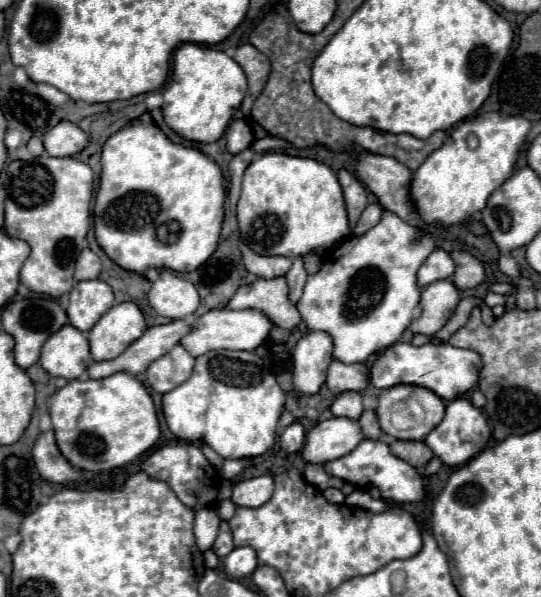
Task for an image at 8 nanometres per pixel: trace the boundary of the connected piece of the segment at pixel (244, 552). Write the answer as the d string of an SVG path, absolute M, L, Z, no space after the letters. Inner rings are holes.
M238 547L224 557L224 567L226 567L226 573L234 579L248 577L258 567L256 551L252 547Z

